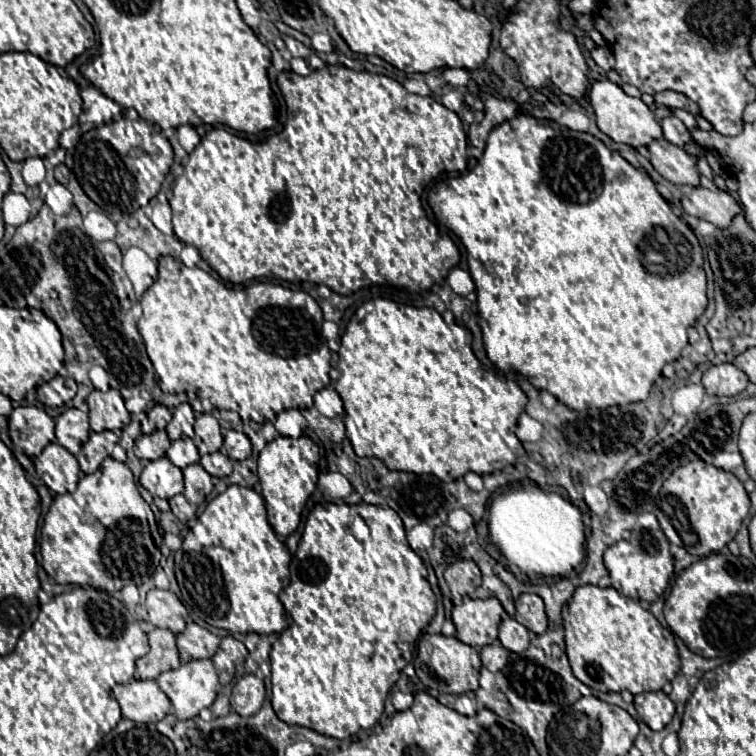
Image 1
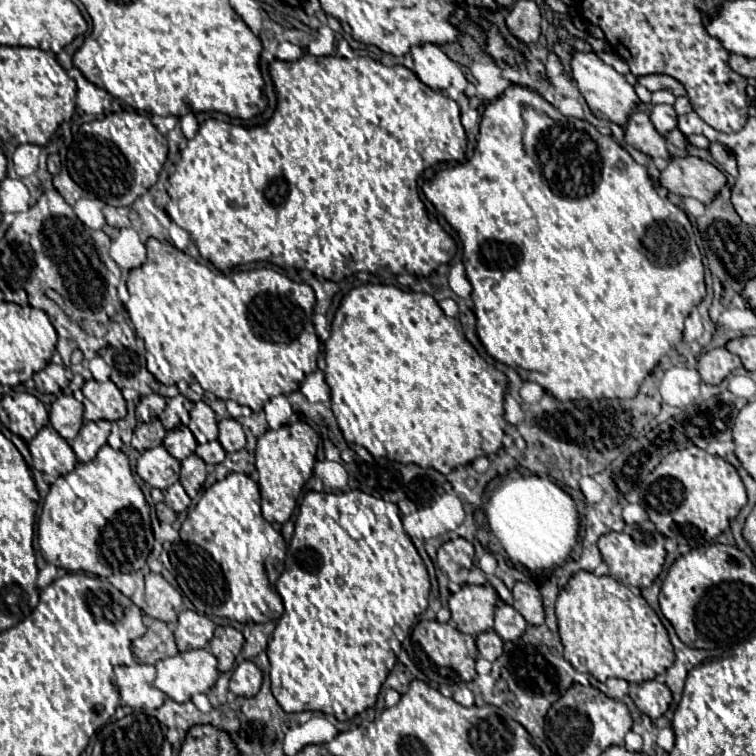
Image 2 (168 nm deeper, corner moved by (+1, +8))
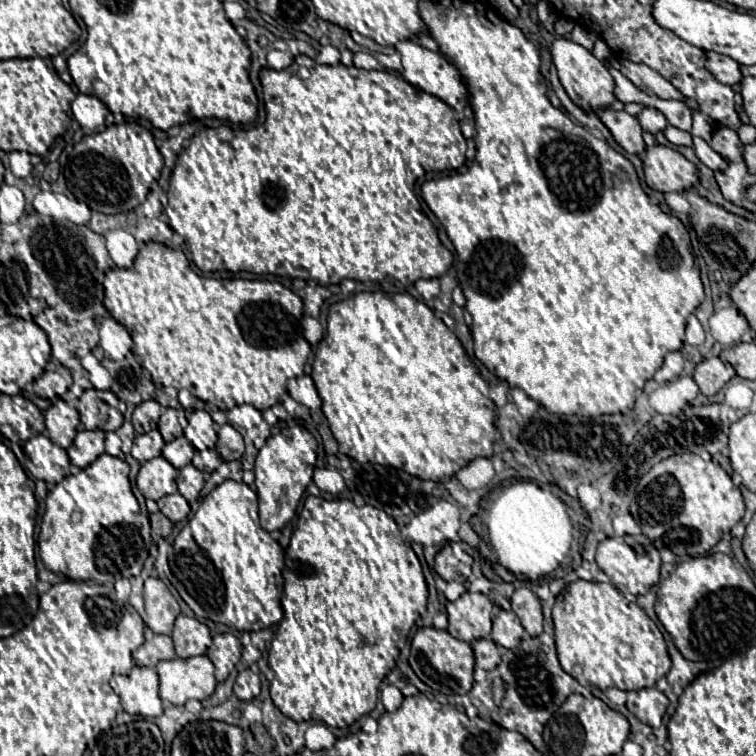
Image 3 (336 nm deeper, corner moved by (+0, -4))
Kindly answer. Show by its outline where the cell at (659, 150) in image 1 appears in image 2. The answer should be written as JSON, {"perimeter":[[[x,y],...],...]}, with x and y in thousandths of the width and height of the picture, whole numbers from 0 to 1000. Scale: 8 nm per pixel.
{"perimeter":[[[844,146],[833,148],[833,153],[825,164],[825,185],[828,185],[828,190],[844,196],[847,201],[852,201],[862,209],[886,206],[878,180],[868,175],[868,169],[860,164],[857,151],[852,151],[852,148],[844,148]]]}

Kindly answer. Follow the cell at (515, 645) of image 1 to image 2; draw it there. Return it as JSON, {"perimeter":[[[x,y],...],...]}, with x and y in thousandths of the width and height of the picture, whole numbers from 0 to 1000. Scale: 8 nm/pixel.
{"perimeter":[[[659,796],[656,812],[653,812],[653,833],[664,847],[685,847],[696,833],[696,820],[688,810],[683,810],[677,802]]]}

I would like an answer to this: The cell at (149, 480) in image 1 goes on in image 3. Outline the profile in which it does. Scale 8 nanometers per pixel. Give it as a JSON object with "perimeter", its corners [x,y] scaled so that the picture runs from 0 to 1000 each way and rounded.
{"perimeter":[[[205,606],[194,608],[187,614],[187,622],[181,627],[181,646],[192,659],[210,661],[221,653],[234,651],[234,622],[218,608],[218,606]]]}

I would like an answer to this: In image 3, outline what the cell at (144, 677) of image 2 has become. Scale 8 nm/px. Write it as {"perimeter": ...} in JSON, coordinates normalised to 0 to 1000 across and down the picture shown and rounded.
{"perimeter":[[[179,881],[168,894],[149,894],[147,910],[157,918],[165,942],[189,950],[208,950],[216,944],[216,929],[208,915],[210,899],[205,884]]]}

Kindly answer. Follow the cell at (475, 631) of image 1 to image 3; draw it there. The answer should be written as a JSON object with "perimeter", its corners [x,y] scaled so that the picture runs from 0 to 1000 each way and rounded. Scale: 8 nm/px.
{"perimeter":[[[615,783],[607,794],[591,796],[591,836],[612,849],[644,844],[649,836],[652,796],[642,786]]]}

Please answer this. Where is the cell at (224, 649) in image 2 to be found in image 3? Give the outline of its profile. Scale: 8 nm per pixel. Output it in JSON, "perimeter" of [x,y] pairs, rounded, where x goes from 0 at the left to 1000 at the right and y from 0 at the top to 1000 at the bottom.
{"perimeter":[[[287,839],[282,841],[282,852],[274,860],[274,870],[284,881],[284,897],[287,902],[295,902],[303,889],[311,884],[321,862],[319,849],[308,839]]]}

